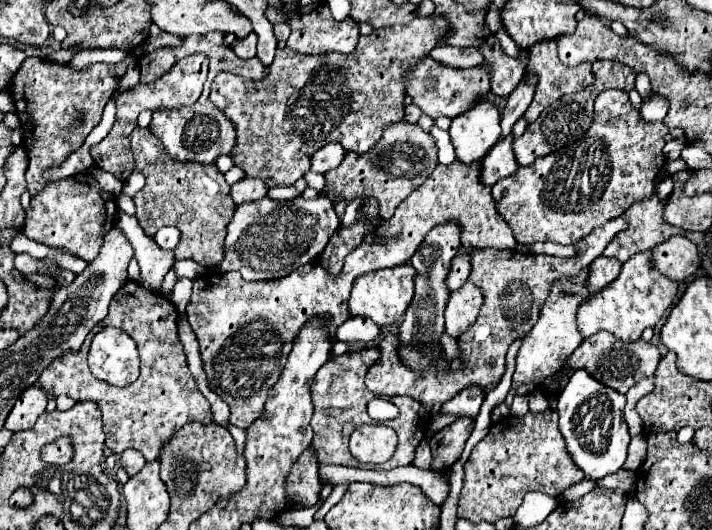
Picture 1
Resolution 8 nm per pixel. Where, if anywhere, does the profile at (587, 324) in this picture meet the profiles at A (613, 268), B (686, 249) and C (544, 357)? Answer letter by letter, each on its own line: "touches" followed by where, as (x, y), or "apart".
A: touches (609, 283)
B: touches (658, 270)
C: touches (576, 318)

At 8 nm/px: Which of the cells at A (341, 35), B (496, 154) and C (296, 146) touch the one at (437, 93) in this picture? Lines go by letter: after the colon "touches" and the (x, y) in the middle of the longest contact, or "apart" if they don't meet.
A: apart
B: apart
C: touches (407, 69)

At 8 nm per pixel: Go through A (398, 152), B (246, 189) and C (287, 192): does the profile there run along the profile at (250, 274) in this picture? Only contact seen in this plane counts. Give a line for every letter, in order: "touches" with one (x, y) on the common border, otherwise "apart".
A: touches (329, 198)
B: touches (251, 202)
C: touches (282, 200)

